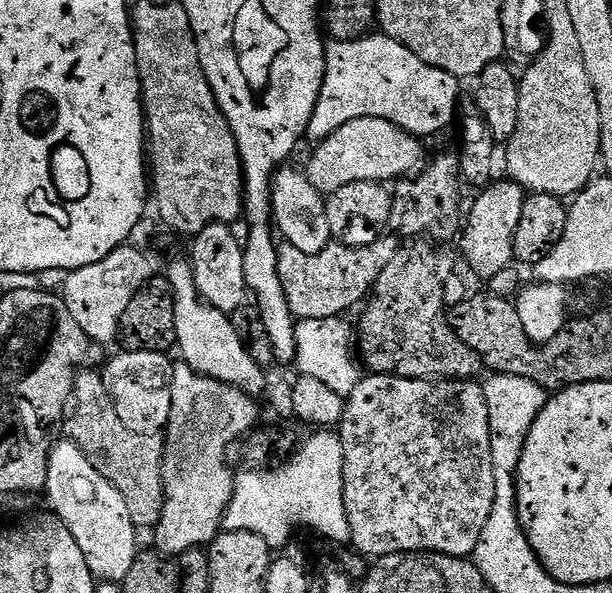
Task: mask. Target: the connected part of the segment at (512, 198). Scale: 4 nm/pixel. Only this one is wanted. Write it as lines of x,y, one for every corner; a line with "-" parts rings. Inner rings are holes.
509,178
499,179
489,186
481,189
477,193
478,197
474,200
474,205
469,205
468,215
464,220
464,227
460,233
462,240
462,256
470,263
470,268
478,276
483,276
483,281
489,282
494,275
499,274
500,270
515,263
514,243
516,242
516,232
520,226
521,215
524,214
524,202
527,198
526,189
517,184
515,180

